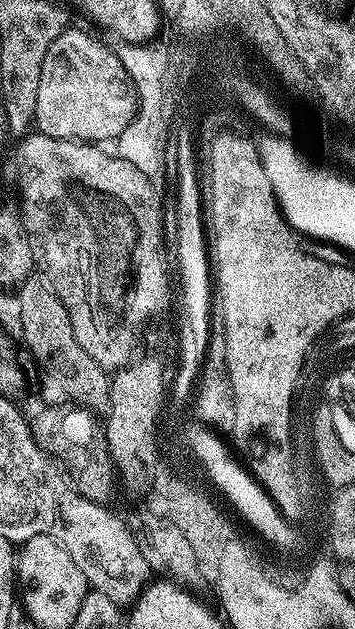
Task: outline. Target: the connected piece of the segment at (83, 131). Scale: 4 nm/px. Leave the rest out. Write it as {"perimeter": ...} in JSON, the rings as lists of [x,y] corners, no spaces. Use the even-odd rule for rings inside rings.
{"perimeter":[[[74,26],[67,27],[50,44],[42,60],[33,118],[35,127],[39,133],[56,139],[70,138],[82,142],[87,137],[101,138],[104,130],[121,125],[118,116],[120,122],[122,118],[130,122],[135,119],[138,102],[132,99],[126,88],[122,68],[116,62],[113,51],[106,48],[96,36],[94,38]],[[102,98],[108,110],[107,116],[102,116]]]}

